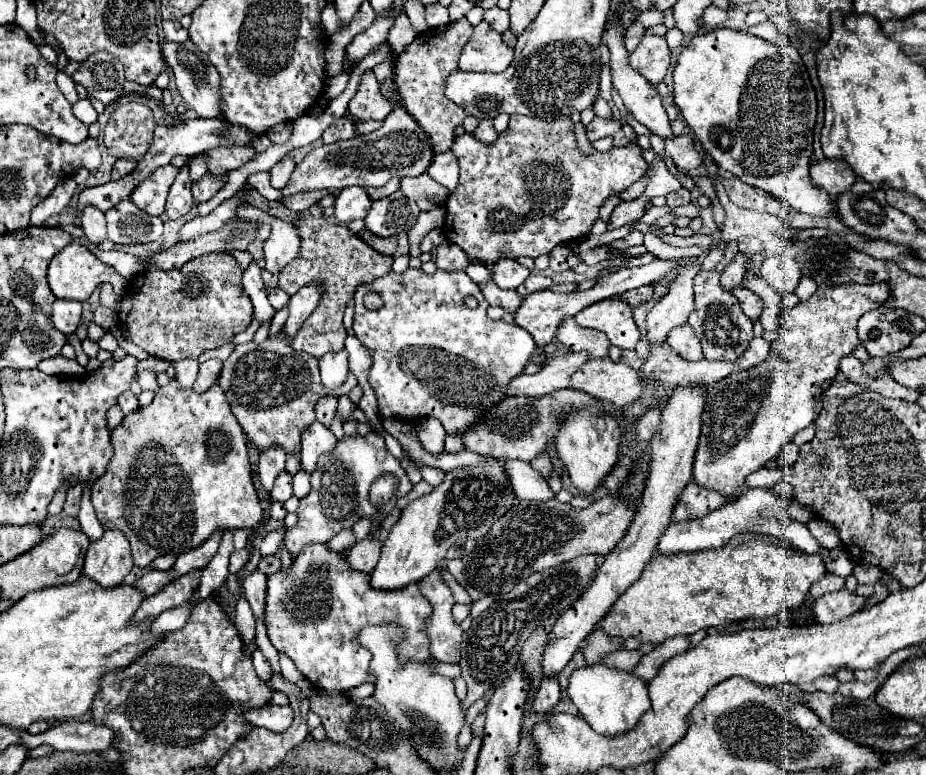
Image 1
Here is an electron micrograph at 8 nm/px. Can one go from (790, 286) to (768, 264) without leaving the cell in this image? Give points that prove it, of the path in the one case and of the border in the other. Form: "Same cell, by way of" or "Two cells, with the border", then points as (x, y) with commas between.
Same cell, by way of (783, 288)

